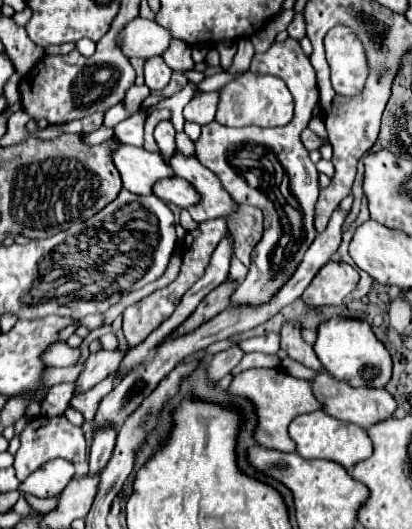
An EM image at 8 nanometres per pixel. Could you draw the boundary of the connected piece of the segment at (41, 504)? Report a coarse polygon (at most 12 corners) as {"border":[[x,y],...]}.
{"border":[[23,493],[31,509],[47,513],[55,509],[55,498],[39,499],[29,493]]}

